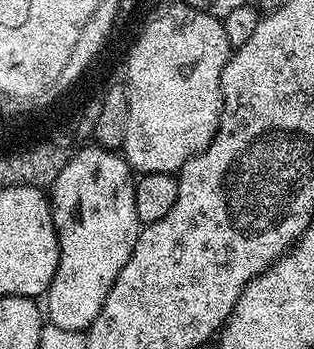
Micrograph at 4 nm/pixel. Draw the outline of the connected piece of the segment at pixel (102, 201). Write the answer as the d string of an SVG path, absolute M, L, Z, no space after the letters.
M91 144L67 160L48 193L58 232L58 266L44 294L44 313L49 324L77 333L89 329L100 315L100 307L104 307L116 275L128 263L140 232L130 164L121 152Z

